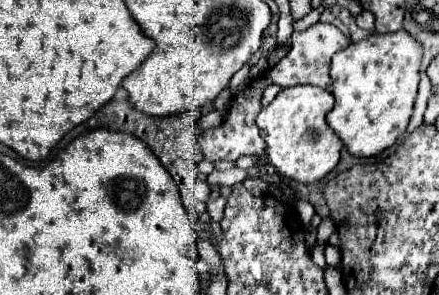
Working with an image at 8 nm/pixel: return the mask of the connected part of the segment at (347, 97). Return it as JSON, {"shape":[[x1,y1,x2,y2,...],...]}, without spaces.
{"shape":[[406,30,392,34,374,32,366,40,352,42,348,48,336,52,330,68,336,106,326,114,326,122,352,156,378,156,402,138,418,94,420,60,422,46]]}

